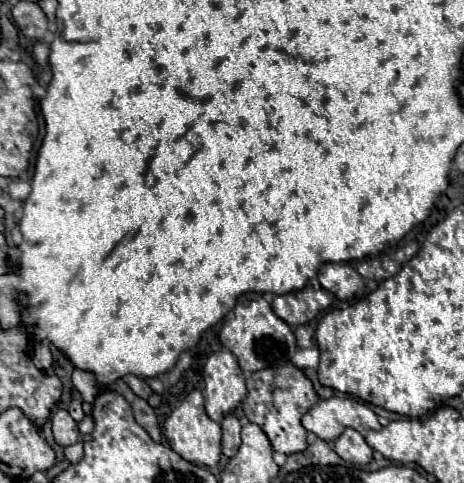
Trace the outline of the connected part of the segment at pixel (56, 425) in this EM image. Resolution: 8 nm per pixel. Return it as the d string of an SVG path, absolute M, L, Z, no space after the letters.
M57 409L51 417L51 423L53 423L53 437L61 447L67 447L79 441L77 423L65 409Z

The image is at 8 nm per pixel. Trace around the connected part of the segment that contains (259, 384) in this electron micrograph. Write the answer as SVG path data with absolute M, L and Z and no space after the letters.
M291 363L261 369L247 377L247 397L243 401L245 417L259 425L269 437L271 445L279 453L301 453L307 449L307 429L301 425L301 417L319 401L311 379Z

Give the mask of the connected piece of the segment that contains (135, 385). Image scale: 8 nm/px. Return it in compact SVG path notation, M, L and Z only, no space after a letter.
M127 375L127 377L123 377L125 379L125 383L139 395L139 397L148 400L149 395L153 393L149 385L143 381L143 379L139 379L139 377L135 377L135 375Z

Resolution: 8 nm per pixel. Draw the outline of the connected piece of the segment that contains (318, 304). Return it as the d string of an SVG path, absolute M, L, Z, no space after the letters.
M306 286L298 293L277 295L273 301L273 311L289 325L305 325L309 319L331 306L332 294L323 289Z

